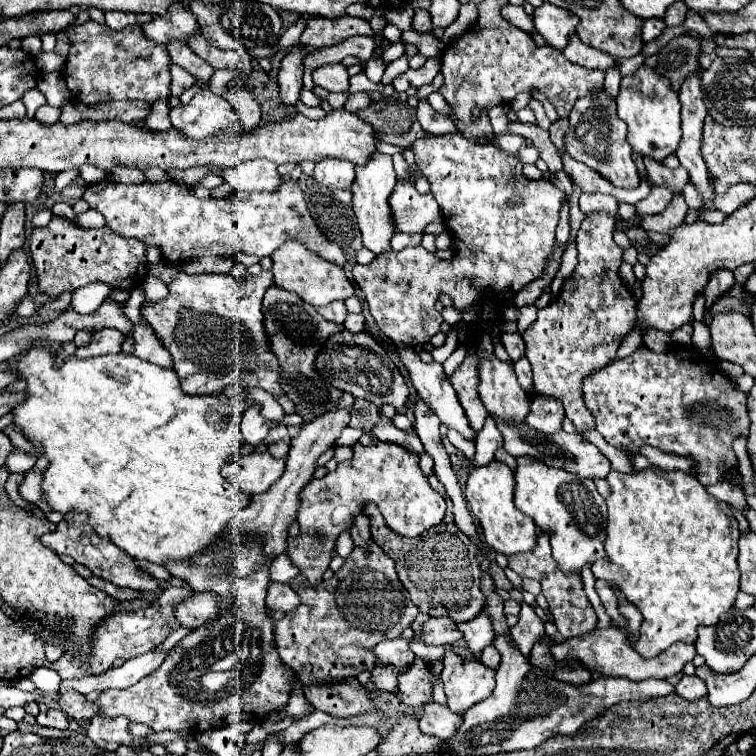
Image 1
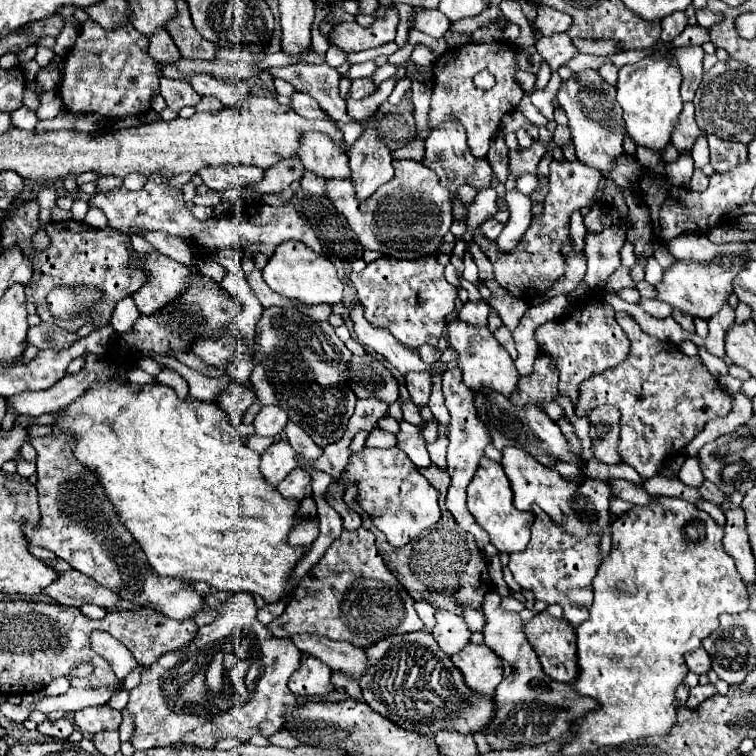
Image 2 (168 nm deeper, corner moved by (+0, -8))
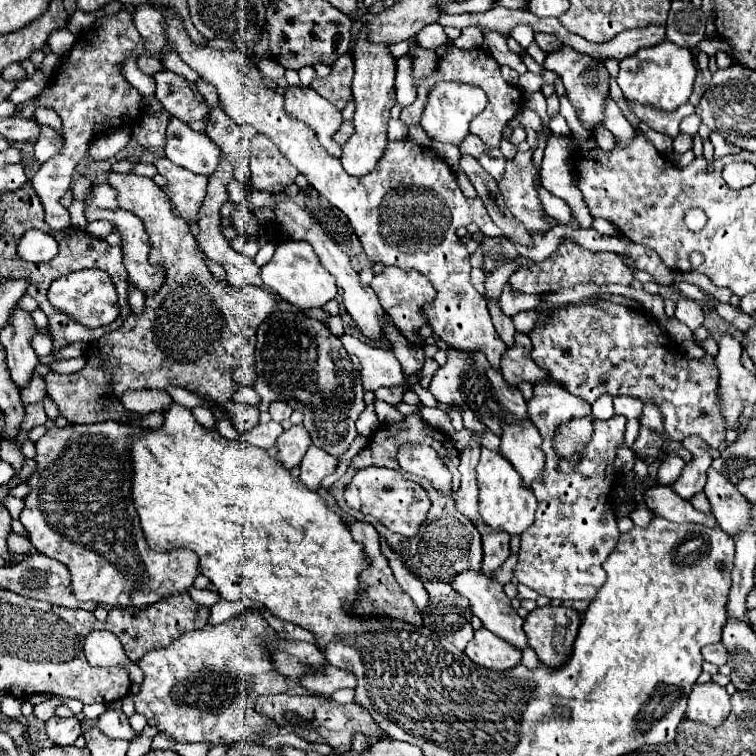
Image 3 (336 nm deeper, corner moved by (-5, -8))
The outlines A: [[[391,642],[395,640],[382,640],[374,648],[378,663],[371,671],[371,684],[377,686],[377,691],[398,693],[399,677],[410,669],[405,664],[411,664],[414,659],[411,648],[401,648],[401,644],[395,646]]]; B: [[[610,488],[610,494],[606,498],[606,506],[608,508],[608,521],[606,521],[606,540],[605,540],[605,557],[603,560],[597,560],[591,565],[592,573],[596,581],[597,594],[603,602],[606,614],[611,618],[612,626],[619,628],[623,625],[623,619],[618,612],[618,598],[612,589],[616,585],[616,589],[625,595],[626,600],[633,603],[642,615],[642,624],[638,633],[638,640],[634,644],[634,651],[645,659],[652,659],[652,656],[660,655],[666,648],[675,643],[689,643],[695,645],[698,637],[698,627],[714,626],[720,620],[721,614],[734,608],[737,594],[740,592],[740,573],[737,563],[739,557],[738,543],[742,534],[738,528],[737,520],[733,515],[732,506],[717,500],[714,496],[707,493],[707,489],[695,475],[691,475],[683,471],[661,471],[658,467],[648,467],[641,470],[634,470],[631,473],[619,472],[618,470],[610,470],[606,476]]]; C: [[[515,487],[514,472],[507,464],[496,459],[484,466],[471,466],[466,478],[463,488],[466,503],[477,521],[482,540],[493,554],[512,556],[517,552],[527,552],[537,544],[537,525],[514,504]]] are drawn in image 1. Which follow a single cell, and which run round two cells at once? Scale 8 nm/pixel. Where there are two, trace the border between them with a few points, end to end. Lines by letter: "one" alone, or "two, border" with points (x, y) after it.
A: one
B: one
C: one

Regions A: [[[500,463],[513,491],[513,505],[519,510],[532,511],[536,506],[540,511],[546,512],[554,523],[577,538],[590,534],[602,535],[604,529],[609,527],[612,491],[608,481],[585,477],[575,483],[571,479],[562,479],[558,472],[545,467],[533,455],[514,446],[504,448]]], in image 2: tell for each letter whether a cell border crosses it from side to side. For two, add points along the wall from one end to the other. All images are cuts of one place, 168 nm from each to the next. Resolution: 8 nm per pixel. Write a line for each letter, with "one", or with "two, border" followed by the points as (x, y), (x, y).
A: one

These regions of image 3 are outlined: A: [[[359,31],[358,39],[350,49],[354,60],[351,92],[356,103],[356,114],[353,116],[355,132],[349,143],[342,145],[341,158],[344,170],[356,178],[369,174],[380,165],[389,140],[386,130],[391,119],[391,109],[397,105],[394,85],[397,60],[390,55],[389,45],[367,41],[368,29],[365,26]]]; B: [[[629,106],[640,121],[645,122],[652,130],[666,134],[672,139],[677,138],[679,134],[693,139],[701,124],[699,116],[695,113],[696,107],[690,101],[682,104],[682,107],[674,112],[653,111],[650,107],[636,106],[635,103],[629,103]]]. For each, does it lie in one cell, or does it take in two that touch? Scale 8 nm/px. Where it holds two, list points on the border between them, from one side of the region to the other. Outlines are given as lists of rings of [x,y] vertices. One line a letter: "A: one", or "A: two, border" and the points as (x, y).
A: one
B: two, border (694, 113), (687, 115), (680, 122), (679, 130), (681, 133)

